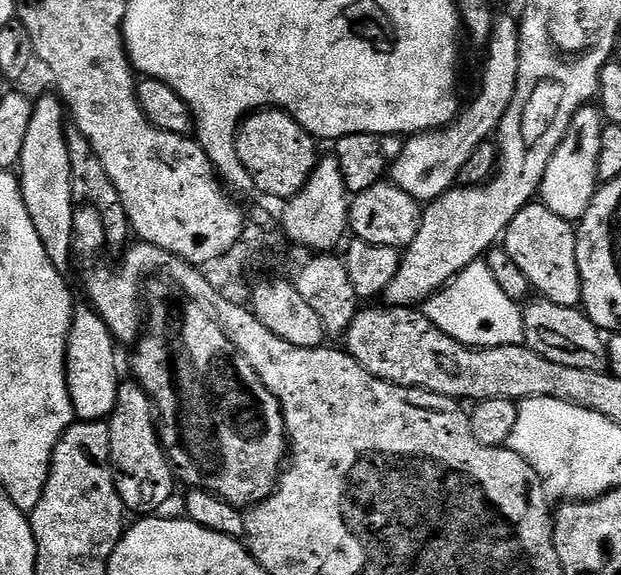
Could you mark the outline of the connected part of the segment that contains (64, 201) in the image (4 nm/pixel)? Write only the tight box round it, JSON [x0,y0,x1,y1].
[18,94,76,272]

